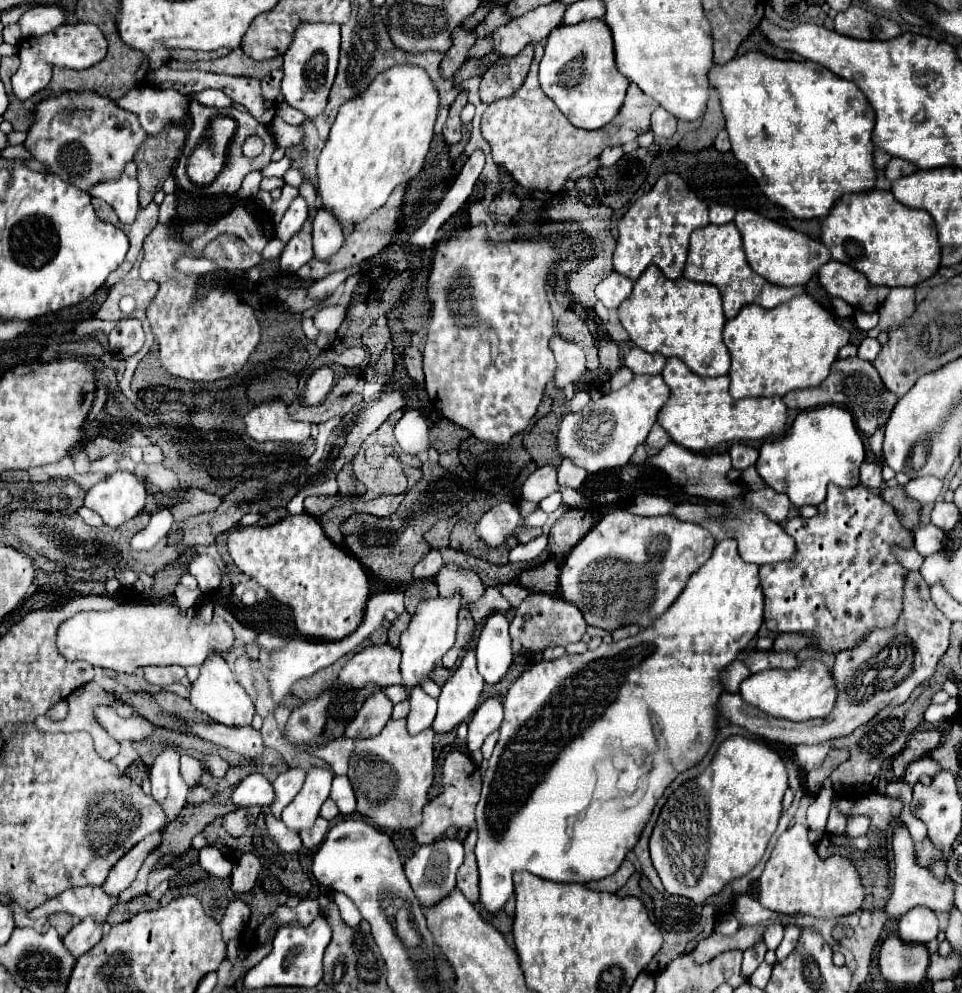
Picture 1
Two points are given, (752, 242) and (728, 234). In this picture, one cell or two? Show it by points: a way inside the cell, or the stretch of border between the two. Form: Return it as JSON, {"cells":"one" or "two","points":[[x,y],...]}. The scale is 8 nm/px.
{"cells":"two","points":[[733,221],[741,233],[746,259],[753,272],[762,276],[771,284],[783,286],[783,288],[804,286]]}

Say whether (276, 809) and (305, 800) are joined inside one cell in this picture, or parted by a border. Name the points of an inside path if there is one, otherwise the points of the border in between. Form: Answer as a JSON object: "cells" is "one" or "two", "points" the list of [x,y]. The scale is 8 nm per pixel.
{"cells":"two","points":[[280,818],[287,804],[290,804],[293,798],[301,791],[306,780],[307,768]]}

